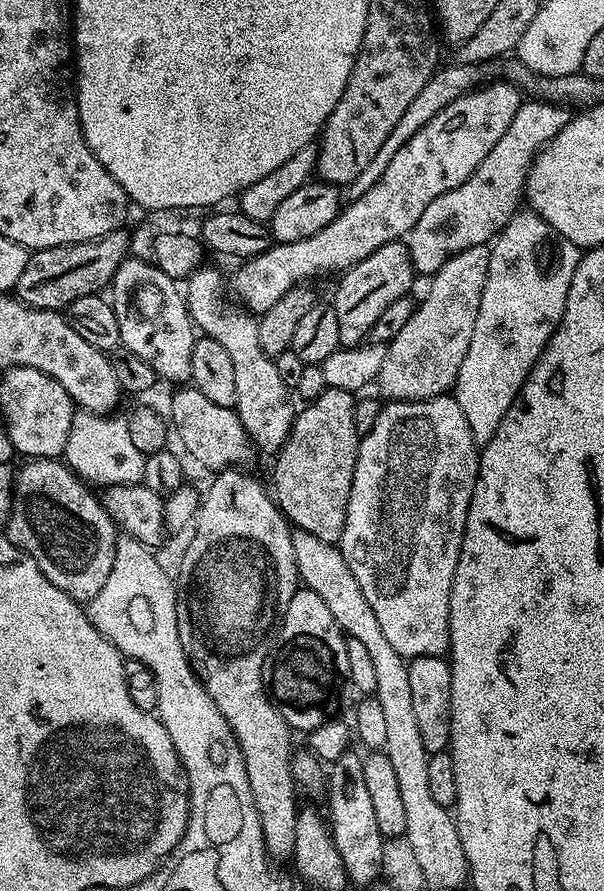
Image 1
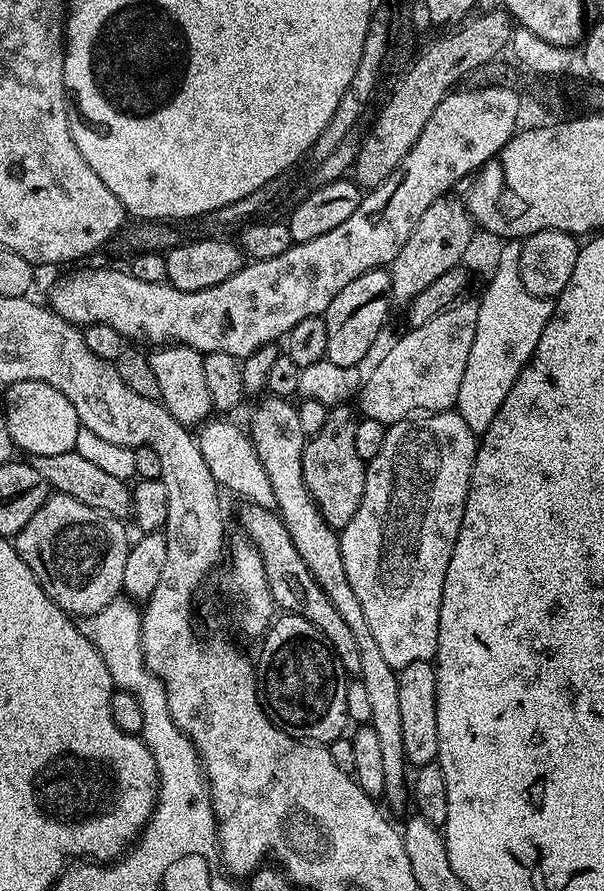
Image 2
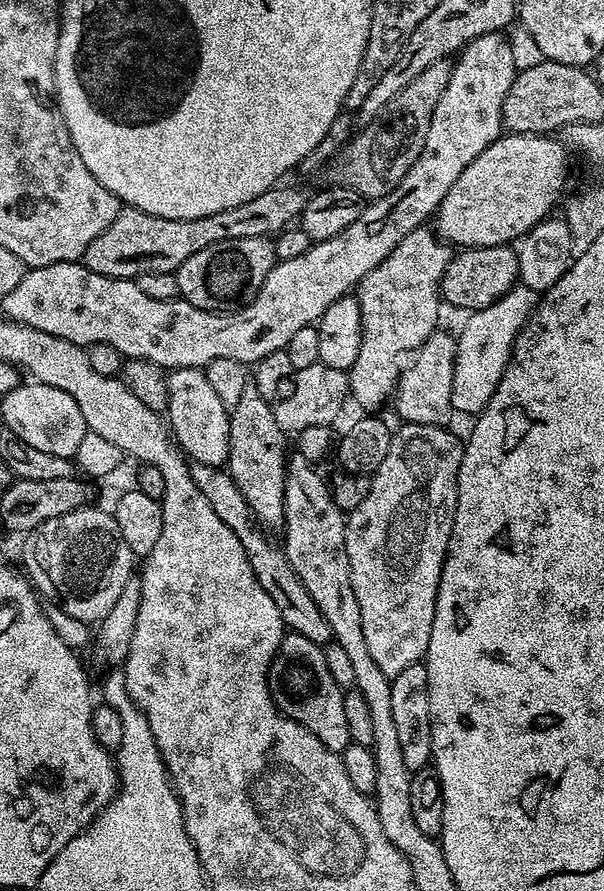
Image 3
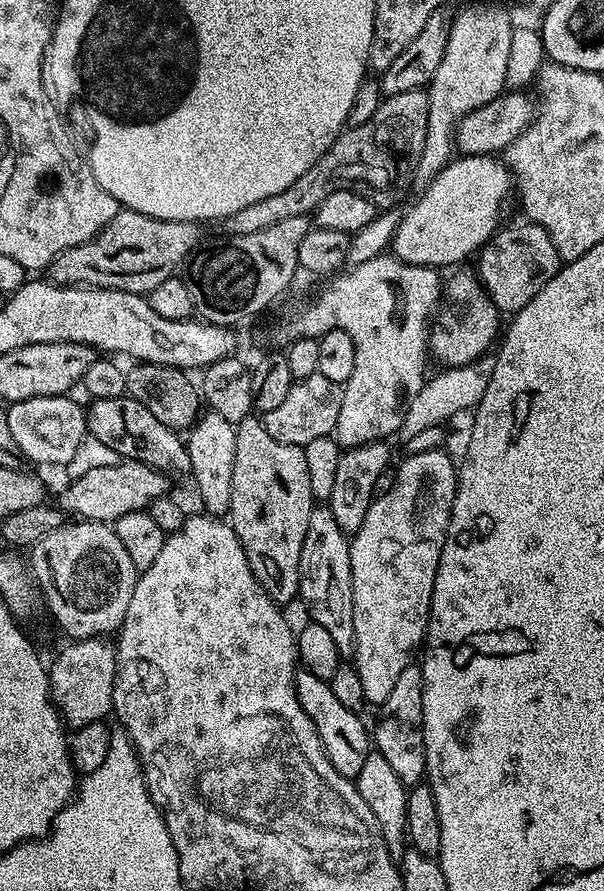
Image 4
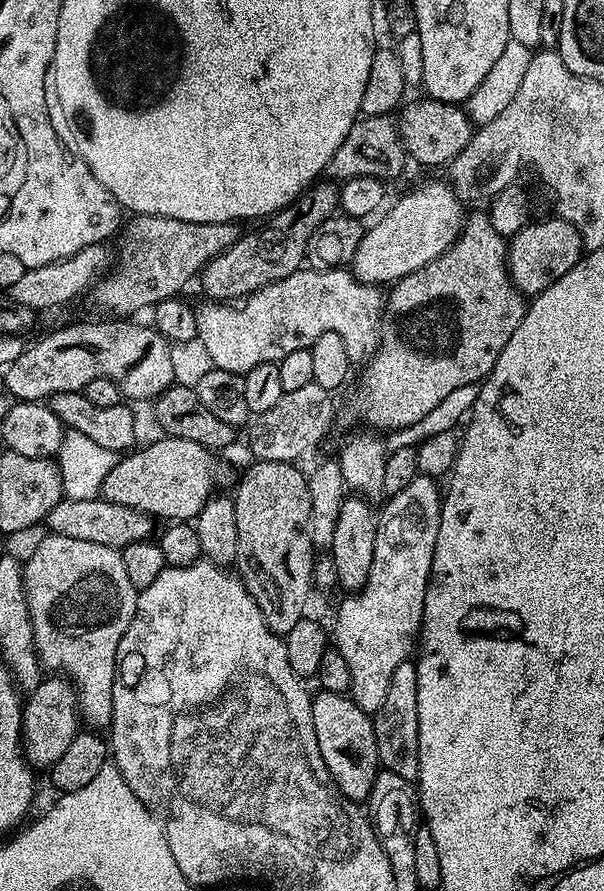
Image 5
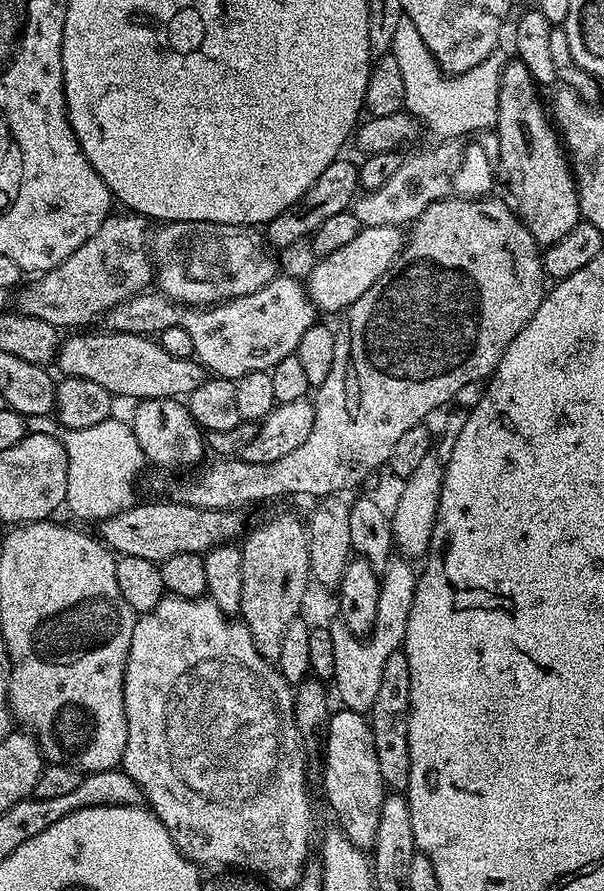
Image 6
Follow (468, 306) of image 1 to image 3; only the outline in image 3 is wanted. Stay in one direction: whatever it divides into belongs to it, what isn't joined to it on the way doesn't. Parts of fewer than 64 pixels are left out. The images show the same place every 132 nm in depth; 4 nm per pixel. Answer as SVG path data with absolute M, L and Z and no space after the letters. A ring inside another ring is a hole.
M443 330L433 332L427 342L417 349L412 363L401 371L399 382L393 395L393 405L402 410L406 418L413 418L415 423L427 423L444 426L453 413L452 392L453 372L456 361L456 339Z

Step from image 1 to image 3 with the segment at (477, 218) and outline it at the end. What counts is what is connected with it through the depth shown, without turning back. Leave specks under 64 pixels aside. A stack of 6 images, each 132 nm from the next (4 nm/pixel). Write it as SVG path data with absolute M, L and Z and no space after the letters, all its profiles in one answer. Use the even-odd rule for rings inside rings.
M431 227L414 229L355 289L354 295L362 314L362 346L358 346L358 358L350 370L350 396L364 407L364 410L380 410L384 403L391 401L402 371L400 359L411 357L437 331L440 320L440 283L450 266L454 255L453 245L440 239Z

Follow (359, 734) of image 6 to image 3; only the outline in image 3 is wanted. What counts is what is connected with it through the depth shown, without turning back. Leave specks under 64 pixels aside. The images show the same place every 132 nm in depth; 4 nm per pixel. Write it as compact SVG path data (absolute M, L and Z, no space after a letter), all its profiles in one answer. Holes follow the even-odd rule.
M297 632L285 634L268 671L268 689L277 710L303 724L331 752L343 753L345 746L352 743L342 707L345 689L340 688L330 670L326 670L326 656L321 645L310 642L310 638L302 638Z

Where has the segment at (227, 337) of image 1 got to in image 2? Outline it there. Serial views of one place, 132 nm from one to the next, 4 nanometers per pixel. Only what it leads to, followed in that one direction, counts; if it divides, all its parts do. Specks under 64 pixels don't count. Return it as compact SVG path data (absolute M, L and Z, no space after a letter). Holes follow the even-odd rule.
M268 394L264 398L265 400L252 412L252 428L250 427L252 445L260 456L262 466L266 466L266 478L270 478L270 486L274 486L275 511L284 519L286 530L290 530L290 542L294 542L298 554L302 554L302 562L306 562L314 582L318 582L326 598L334 602L334 610L342 614L342 619L350 626L354 638L358 641L358 650L362 650L362 670L358 673L358 678L366 682L372 711L370 726L382 742L382 767L386 773L382 800L385 805L388 803L392 808L404 808L410 804L410 765L404 757L402 746L397 669L392 668L390 662L386 662L386 658L382 658L382 650L378 650L374 634L370 634L370 626L366 626L366 614L362 614L362 602L358 602L358 594L354 594L354 586L350 586L346 578L346 566L342 562L337 529L328 525L326 518L322 518L310 490L306 490L306 482L302 478L302 454L306 435L298 420L297 405L291 399L282 396Z

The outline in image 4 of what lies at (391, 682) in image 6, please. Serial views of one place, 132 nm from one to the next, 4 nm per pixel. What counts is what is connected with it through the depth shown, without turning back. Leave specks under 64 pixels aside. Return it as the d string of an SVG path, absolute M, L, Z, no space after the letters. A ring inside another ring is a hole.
M413 662L398 674L394 687L386 697L386 702L379 705L380 717L374 724L374 748L386 758L386 763L394 769L394 774L405 786L419 784L425 779L426 746L424 745L424 723L422 722L422 686L424 669Z

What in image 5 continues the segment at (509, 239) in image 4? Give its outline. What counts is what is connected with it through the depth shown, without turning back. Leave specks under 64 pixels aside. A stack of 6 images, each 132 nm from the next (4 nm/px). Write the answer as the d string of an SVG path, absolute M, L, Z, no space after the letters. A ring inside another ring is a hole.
M559 218L540 220L525 224L524 228L510 238L508 244L508 273L512 275L514 286L526 298L537 296L546 286L558 282L566 270L574 270L586 249L578 230L570 222Z

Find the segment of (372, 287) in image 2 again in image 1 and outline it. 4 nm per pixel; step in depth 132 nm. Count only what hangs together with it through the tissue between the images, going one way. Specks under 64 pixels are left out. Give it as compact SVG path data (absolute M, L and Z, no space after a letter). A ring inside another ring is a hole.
M395 240L362 258L354 267L339 277L340 285L336 288L336 300L331 301L332 308L338 314L338 338L346 348L355 348L367 341L368 332L378 322L390 302L409 295L413 290L412 276L414 269L410 250L404 240Z

